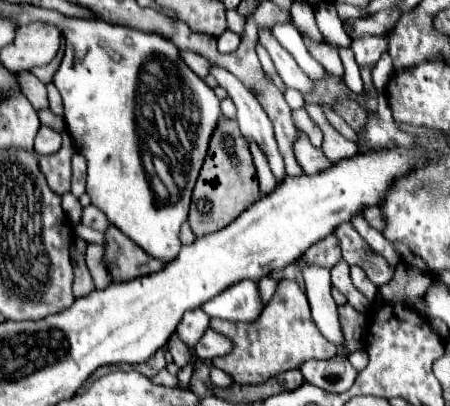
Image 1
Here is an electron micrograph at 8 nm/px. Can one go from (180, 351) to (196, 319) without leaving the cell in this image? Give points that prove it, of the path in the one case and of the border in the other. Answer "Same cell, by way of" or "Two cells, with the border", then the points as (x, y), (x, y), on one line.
Two cells, with the border (176, 332), (180, 336), (180, 339), (182, 339), (184, 343), (187, 343), (188, 347), (191, 347), (192, 349)

